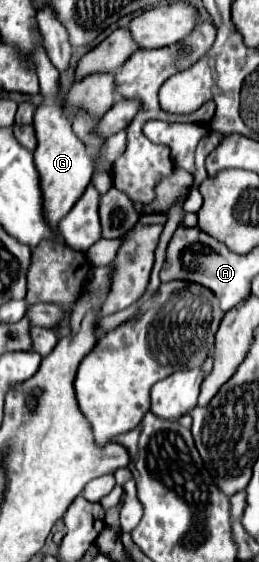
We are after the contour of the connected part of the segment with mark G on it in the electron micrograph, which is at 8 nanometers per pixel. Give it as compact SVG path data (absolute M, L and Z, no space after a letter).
M45 49L35 53L35 73L39 77L43 105L37 107L33 127L37 133L37 149L35 149L35 169L39 173L39 185L43 185L43 209L47 209L47 221L57 225L75 201L83 195L87 183L93 175L93 161L91 155L85 155L83 141L71 131L71 121L63 111L61 101L57 101L57 69L51 65Z

